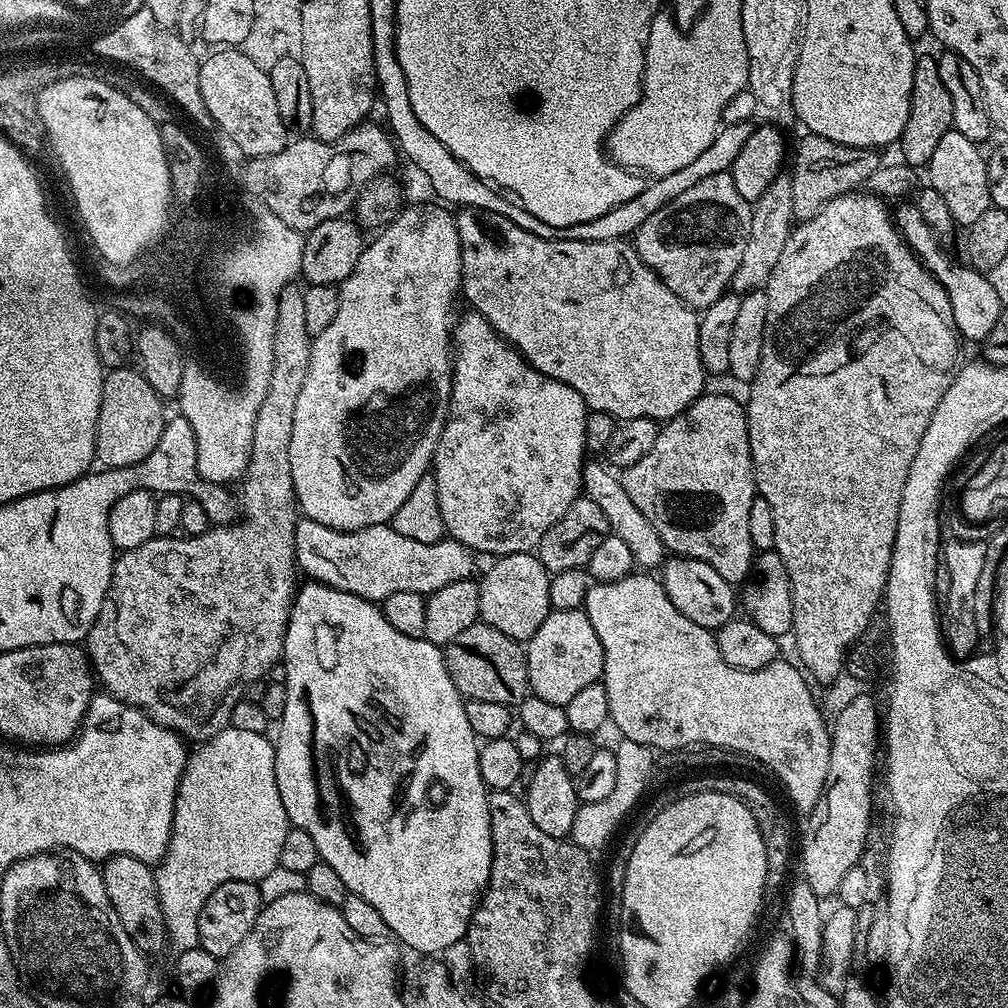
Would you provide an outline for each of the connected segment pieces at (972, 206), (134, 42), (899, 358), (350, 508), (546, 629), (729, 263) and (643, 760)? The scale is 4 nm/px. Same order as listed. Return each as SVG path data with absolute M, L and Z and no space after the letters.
M953 130L942 134L942 139L934 149L934 158L930 158L926 166L927 183L934 190L938 190L938 194L942 194L942 199L946 201L946 207L950 209L953 221L957 225L972 224L992 207L988 162L985 153L980 151L982 151L981 145L970 142L970 138Z
M142 7L113 28L105 29L97 41L96 52L102 60L108 59L134 68L168 94L194 121L204 128L211 127L211 114L207 112L200 92L200 60L187 44L189 43L173 29L160 27L152 12Z
M867 190L848 192L834 198L814 214L814 218L799 221L793 227L790 238L778 258L778 266L770 274L766 285L766 330L762 338L762 362L758 374L750 381L752 388L746 399L748 413L748 437L752 469L756 475L758 495L770 502L774 510L774 551L782 558L786 574L790 574L792 587L791 639L796 639L796 652L804 659L802 668L813 681L828 684L846 668L848 649L861 639L868 628L876 608L881 607L884 588L888 585L888 571L892 565L892 547L898 534L898 510L902 506L902 490L906 486L906 474L918 454L918 442L942 402L942 394L950 386L957 371L956 359L960 356L962 337L956 330L956 315L952 312L948 291L936 277L926 271L919 258L910 251L908 243L900 235L889 205L879 196Z
M431 202L432 204L412 204L401 207L396 216L383 225L380 237L376 241L369 243L365 247L361 257L358 258L357 265L354 266L352 273L347 276L341 284L340 289L340 305L338 306L338 315L334 317L334 322L330 322L330 326L326 326L326 330L322 330L322 334L318 334L312 341L312 353L310 354L310 366L306 374L306 382L302 382L302 394L298 394L298 407L294 409L294 430L290 434L290 470L292 471L292 481L294 482L294 490L296 492L296 502L299 511L305 517L314 522L322 522L322 526L330 526L339 532L353 532L354 530L362 530L370 526L378 526L379 524L388 524L392 519L392 515L398 510L398 506L402 506L402 502L406 502L406 497L410 494L410 490L414 490L414 486L418 486L418 482L424 476L429 475L432 459L436 453L438 446L438 438L442 438L442 430L448 421L448 407L452 401L452 362L454 359L454 324L457 319L458 311L456 312L456 296L462 292L462 250L460 249L460 239L458 238L458 230L456 229L455 215L447 207L441 206L439 203Z
M581 609L553 610L526 642L528 687L531 695L566 705L578 690L597 683L604 674L604 651L590 618Z
M731 171L710 174L650 214L634 233L634 247L642 262L660 275L682 303L703 310L729 291L742 250L746 250L746 238L750 238L751 217L752 205L738 194Z
M621 739L620 745L615 745L614 751L618 758L618 779L614 781L614 791L610 798L602 802L581 804L574 814L574 826L570 837L572 843L580 848L595 850L600 848L612 836L612 831L620 824L620 819L640 800L640 795L648 788L648 779L652 776L653 749L647 748L642 742L630 742Z

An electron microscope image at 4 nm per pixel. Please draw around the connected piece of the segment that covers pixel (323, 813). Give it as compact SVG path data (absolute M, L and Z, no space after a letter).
M304 582L297 587L292 598L284 639L283 668L286 710L278 722L280 733L274 736L274 774L278 794L282 794L282 806L286 806L289 825L310 834L314 846L318 846L320 858L342 878L351 895L366 898L366 902L382 914L382 922L386 922L389 933L401 945L404 943L406 947L413 948L416 954L444 954L440 952L454 947L459 940L461 943L467 937L472 911L488 887L492 869L492 827L488 809L489 789L484 787L482 774L478 770L480 744L474 730L470 730L460 691L454 686L454 678L450 678L450 670L446 670L443 647L425 639L406 638L406 634L394 630L394 626L390 626L384 617L384 609L379 603L358 598L358 594L348 594L346 590L336 590L334 586Z

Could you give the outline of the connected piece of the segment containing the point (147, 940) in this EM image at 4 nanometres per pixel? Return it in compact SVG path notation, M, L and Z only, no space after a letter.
M111 856L108 860L103 861L102 871L106 882L106 894L110 894L110 902L122 922L122 930L126 930L126 934L135 942L137 948L145 954L162 951L164 944L166 948L169 943L168 927L162 914L155 871L146 862L133 856Z

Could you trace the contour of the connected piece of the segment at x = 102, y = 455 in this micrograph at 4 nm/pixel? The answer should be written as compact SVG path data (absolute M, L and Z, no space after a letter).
M132 366L111 369L105 375L102 386L102 402L96 427L95 463L101 469L106 469L125 468L142 462L146 454L158 446L158 438L162 438L166 423L164 404L165 401L156 393L154 386L146 382L143 372Z

